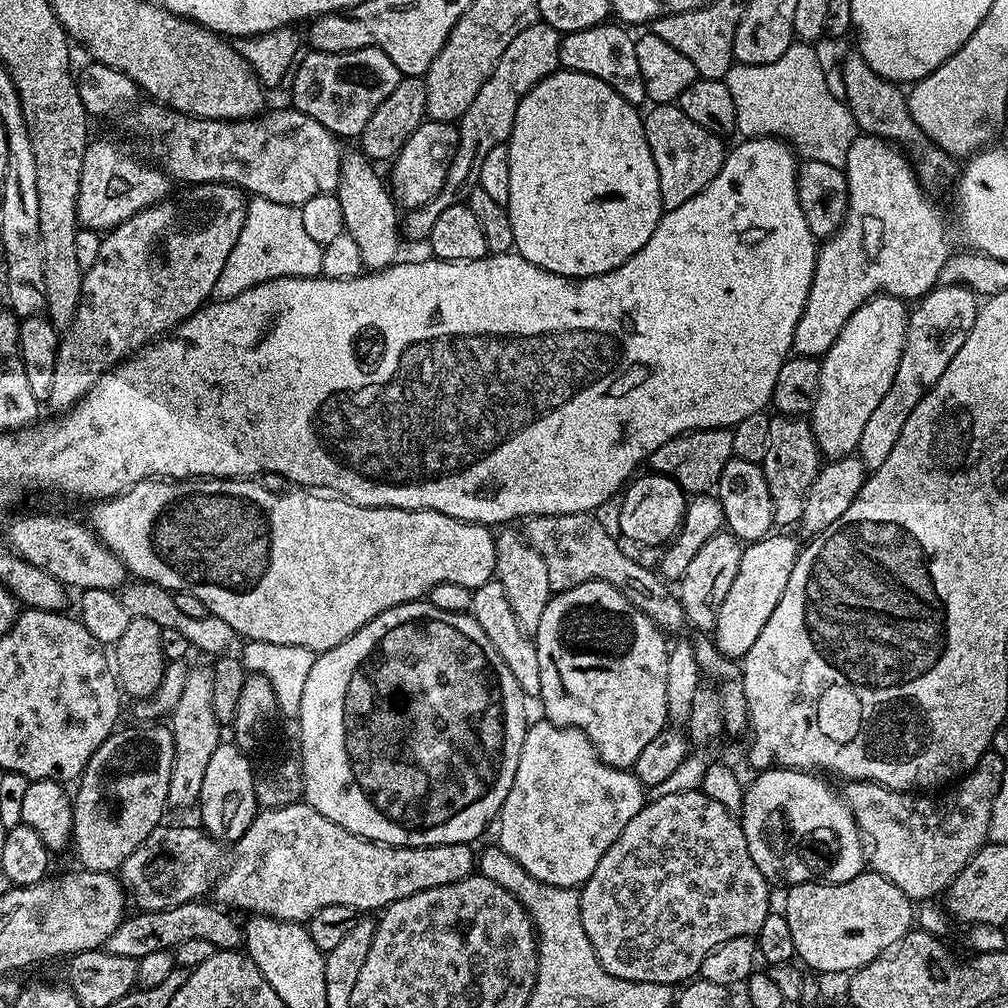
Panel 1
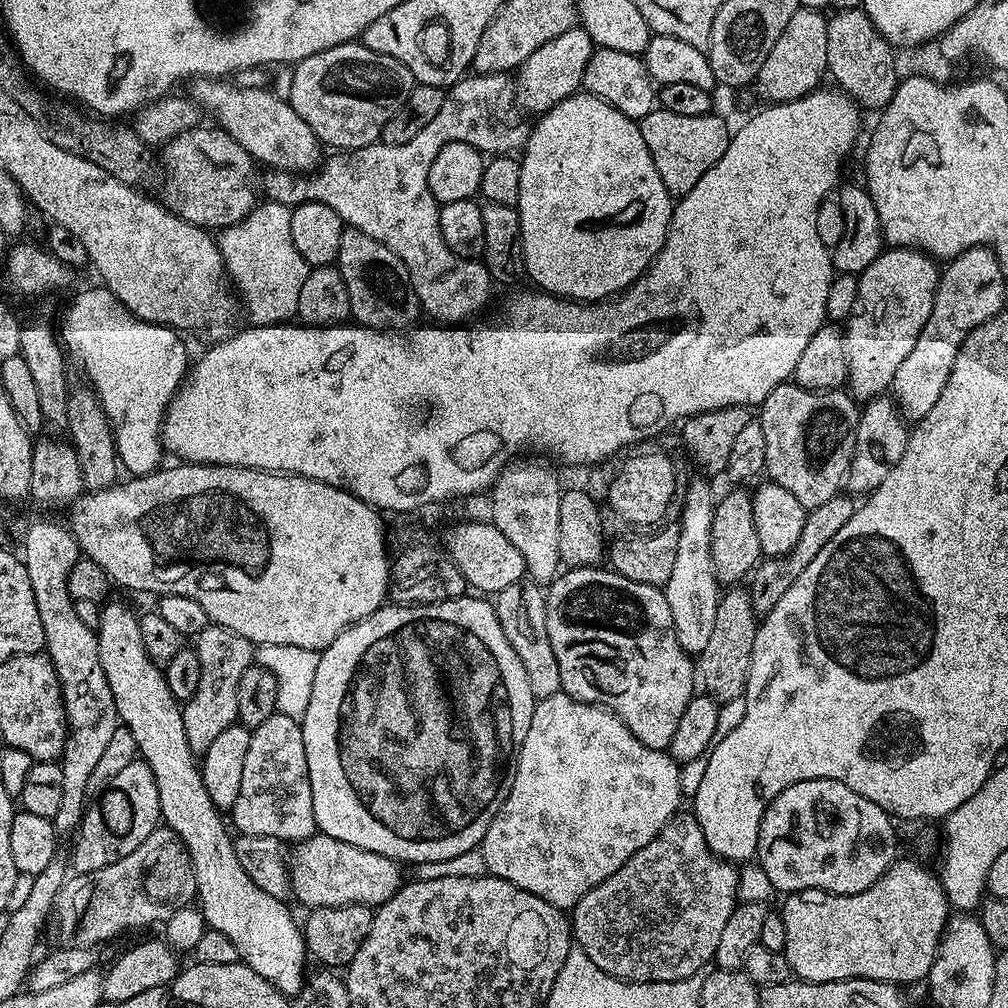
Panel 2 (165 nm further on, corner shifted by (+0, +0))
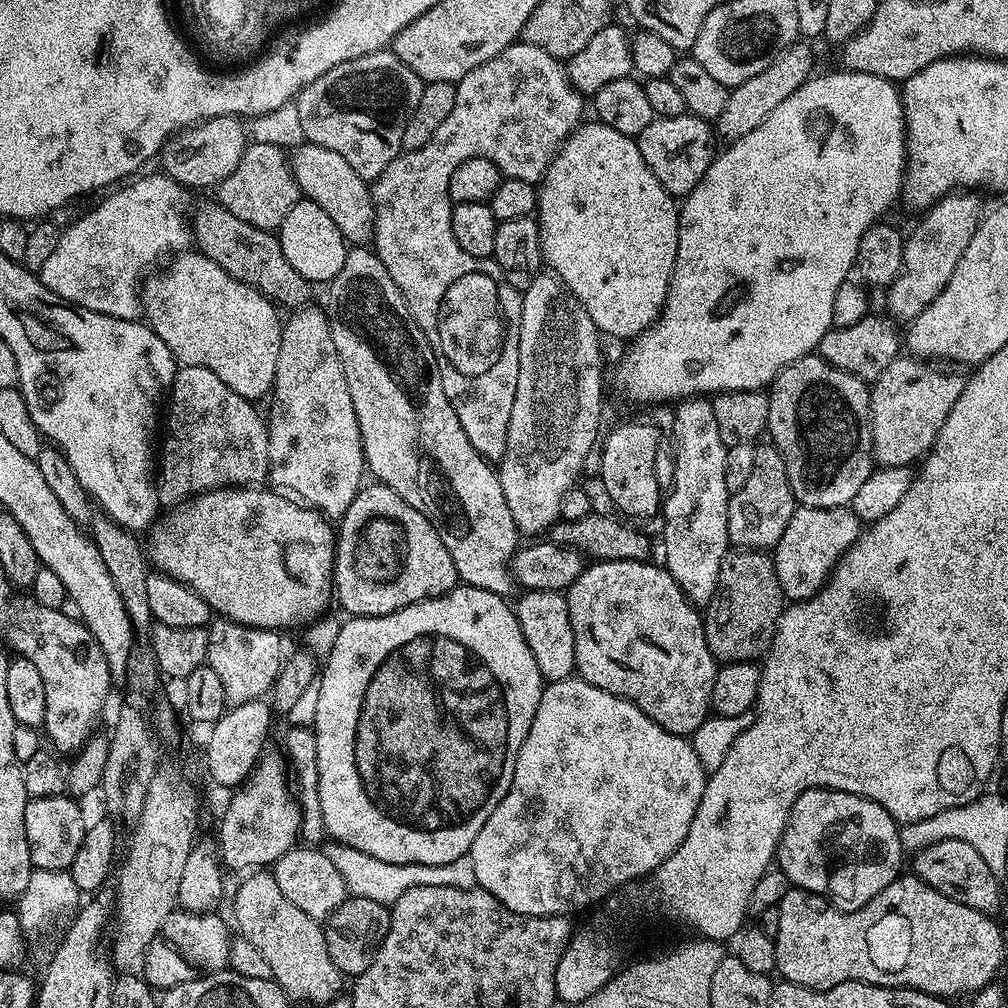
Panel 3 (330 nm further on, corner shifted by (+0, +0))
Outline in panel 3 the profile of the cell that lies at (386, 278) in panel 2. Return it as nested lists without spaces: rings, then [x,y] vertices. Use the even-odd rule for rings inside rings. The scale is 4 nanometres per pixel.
[[[368,246],[349,247],[346,262],[342,262],[342,270],[338,270],[338,274],[330,281],[327,288],[328,306],[326,305],[326,313],[329,319],[329,328],[333,334],[334,347],[338,358],[341,359],[342,370],[345,371],[350,398],[353,399],[354,414],[357,415],[358,426],[361,430],[361,442],[364,445],[364,463],[367,471],[369,473],[372,471],[376,475],[373,477],[379,483],[386,485],[390,490],[394,490],[394,494],[398,494],[398,498],[402,498],[407,504],[414,506],[414,510],[418,510],[434,525],[436,533],[439,534],[446,546],[446,550],[450,550],[450,558],[456,567],[457,577],[467,587],[490,590],[494,594],[507,597],[508,591],[514,588],[510,565],[513,556],[516,554],[516,549],[521,543],[521,533],[517,529],[514,518],[510,515],[510,506],[506,506],[506,494],[502,494],[499,471],[483,456],[480,456],[478,450],[474,450],[474,446],[466,438],[466,430],[462,430],[462,426],[458,422],[458,414],[454,414],[454,406],[450,406],[450,402],[446,398],[446,390],[442,390],[442,378],[438,374],[436,359],[429,349],[427,338],[424,337],[422,330],[416,325],[410,314],[402,290],[398,290],[394,278],[390,278],[390,270],[386,270],[386,266],[382,266],[382,262],[376,257],[375,251]]]

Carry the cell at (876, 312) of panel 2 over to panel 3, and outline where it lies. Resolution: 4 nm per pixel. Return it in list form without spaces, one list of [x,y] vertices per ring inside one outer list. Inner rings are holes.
[[[949,194],[943,196],[937,204],[923,213],[924,216],[916,224],[912,233],[907,233],[904,242],[904,269],[894,278],[894,282],[886,289],[888,295],[887,315],[893,321],[911,322],[942,294],[946,282],[950,282],[950,274],[954,274],[954,266],[958,266],[958,258],[962,258],[966,246],[970,246],[970,238],[974,238],[976,228],[980,225],[982,211],[980,200],[976,194]]]

